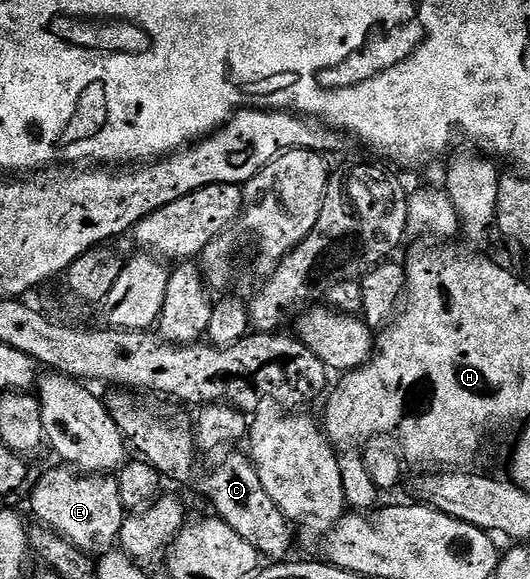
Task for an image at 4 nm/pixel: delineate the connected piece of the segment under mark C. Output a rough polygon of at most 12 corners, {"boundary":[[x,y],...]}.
{"boundary":[[245,453],[207,476],[206,498],[263,559],[294,546],[289,518]]}

